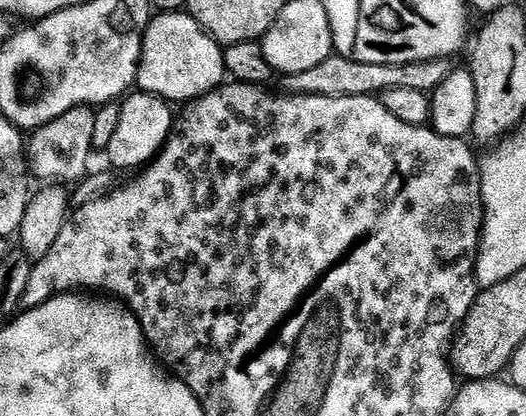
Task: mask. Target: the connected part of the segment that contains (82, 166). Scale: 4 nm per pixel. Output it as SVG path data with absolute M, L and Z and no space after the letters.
M77 106L35 131L26 148L31 175L37 181L40 179L54 184L76 184L84 180L90 170L90 156L94 154L96 118L97 111L93 107Z

